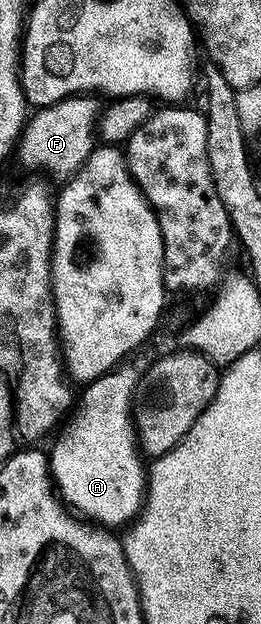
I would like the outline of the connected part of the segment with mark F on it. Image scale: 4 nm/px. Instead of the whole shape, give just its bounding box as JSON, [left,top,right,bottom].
[18,94,102,181]

